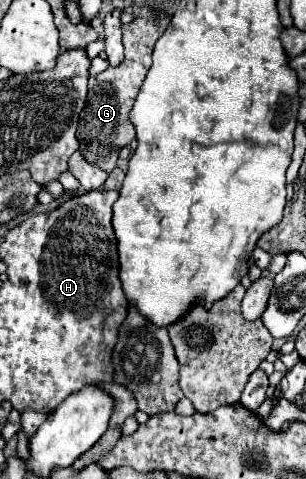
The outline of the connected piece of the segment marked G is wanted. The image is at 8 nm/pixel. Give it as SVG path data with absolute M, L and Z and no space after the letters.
M138 17L132 23L122 25L122 43L126 51L124 61L88 79L88 99L86 99L86 109L82 109L80 113L76 139L80 143L80 153L84 155L84 159L106 173L112 173L116 169L120 149L126 147L130 141L134 141L134 125L128 115L138 95L138 89L150 69L152 47L156 39L166 31L168 23L170 23L168 19L148 21Z

